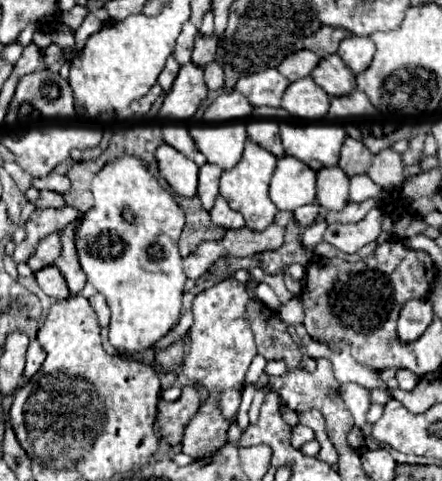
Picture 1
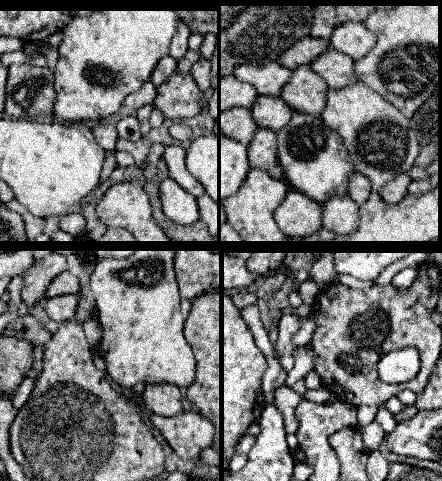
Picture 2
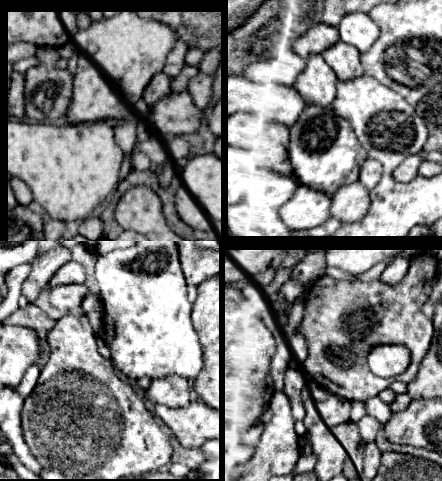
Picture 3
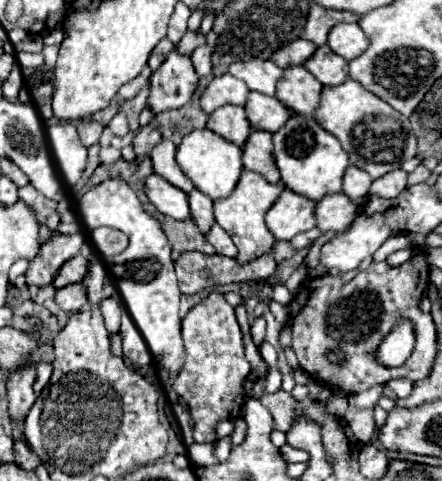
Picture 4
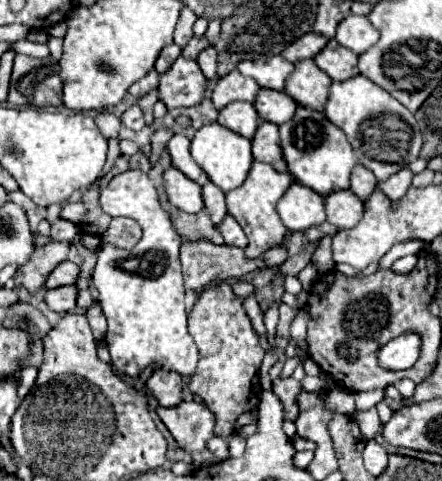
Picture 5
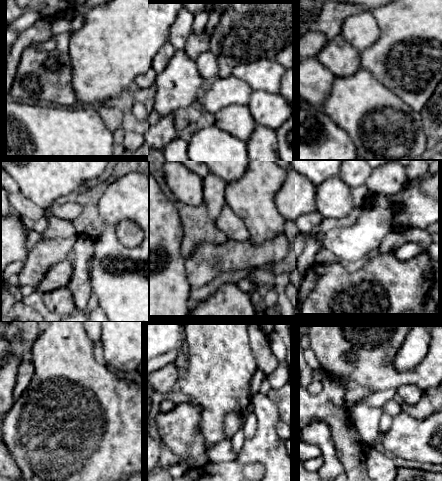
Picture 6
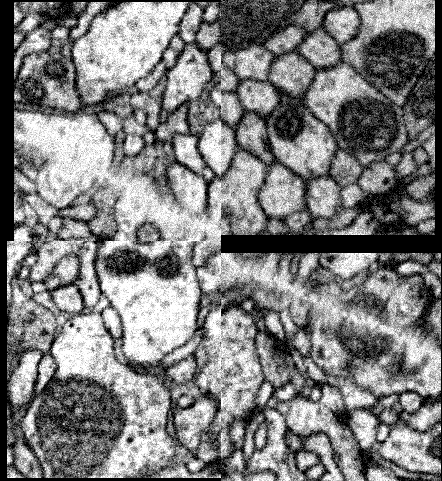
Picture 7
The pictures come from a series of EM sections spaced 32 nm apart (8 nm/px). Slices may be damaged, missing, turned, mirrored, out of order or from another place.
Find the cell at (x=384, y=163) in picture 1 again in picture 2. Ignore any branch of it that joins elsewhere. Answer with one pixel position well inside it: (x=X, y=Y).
(x=395, y=192)

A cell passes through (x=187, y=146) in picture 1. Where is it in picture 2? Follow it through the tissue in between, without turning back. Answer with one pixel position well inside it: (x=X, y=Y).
(x=175, y=157)

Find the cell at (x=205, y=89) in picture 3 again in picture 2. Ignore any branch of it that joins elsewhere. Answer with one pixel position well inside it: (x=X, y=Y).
(x=200, y=72)

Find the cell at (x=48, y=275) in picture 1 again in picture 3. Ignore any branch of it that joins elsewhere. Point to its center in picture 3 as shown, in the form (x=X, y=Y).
(x=62, y=297)

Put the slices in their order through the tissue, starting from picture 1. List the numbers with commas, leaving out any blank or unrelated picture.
1, 7, 6, 4, 5, 2, 3

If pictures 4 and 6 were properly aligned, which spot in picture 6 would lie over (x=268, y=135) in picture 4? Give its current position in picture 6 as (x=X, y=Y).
(x=272, y=131)

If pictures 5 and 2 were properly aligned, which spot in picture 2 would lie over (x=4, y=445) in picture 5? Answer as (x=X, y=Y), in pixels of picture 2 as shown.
(x=1, y=455)

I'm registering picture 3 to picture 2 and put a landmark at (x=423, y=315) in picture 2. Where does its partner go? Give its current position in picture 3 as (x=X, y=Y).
(x=414, y=309)

